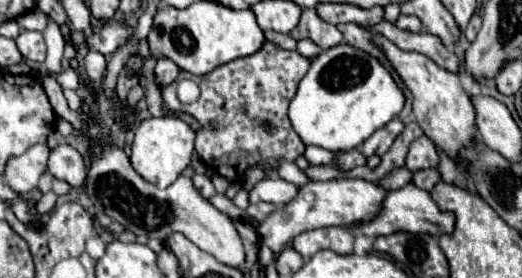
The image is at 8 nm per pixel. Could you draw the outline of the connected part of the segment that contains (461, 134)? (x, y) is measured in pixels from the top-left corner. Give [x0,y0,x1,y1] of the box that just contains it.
[372,34,476,160]

